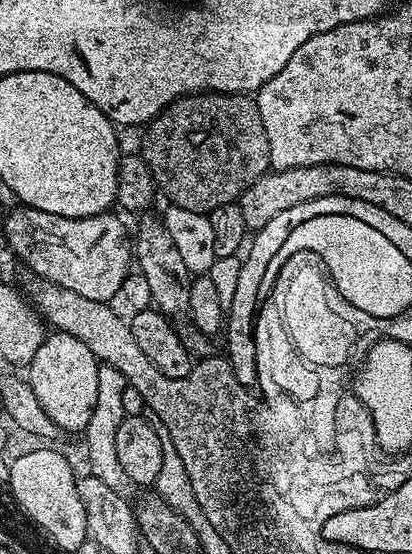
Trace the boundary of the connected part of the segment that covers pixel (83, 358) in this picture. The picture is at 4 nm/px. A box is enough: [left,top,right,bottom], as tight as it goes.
[27,332,99,432]

